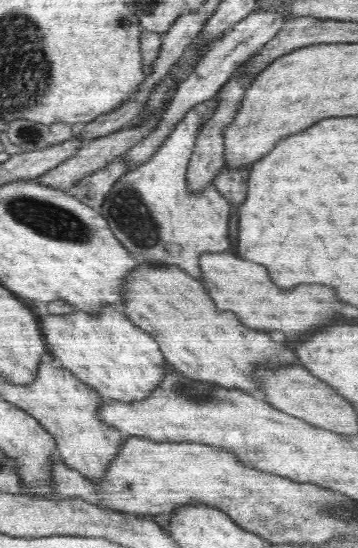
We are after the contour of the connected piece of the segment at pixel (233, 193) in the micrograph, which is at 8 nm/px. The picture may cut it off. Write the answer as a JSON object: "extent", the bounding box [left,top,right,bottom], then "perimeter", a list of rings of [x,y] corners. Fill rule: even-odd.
{"extent":[213,165,250,204],"perimeter":[[[224,165],[222,170],[213,178],[213,183],[220,194],[224,196],[224,200],[232,202],[232,204],[242,204],[246,198],[246,190],[248,190],[248,170],[250,166],[244,165],[239,169]]]}

